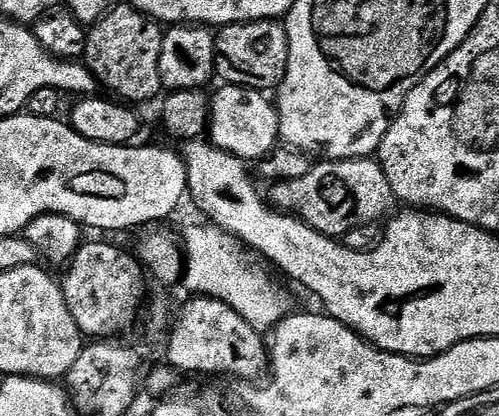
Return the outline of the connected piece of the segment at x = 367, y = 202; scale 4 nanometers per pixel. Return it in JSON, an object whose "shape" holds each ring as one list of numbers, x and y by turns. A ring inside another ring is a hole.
{"shape":[[375,156,341,161,324,159,313,164,310,175,302,175,302,179,275,182,269,189,272,190,266,193,266,197,273,209,297,217,314,231,333,239,343,238,354,227,383,222,398,205,396,193,390,187,390,179,386,179,386,171,382,171]]}

